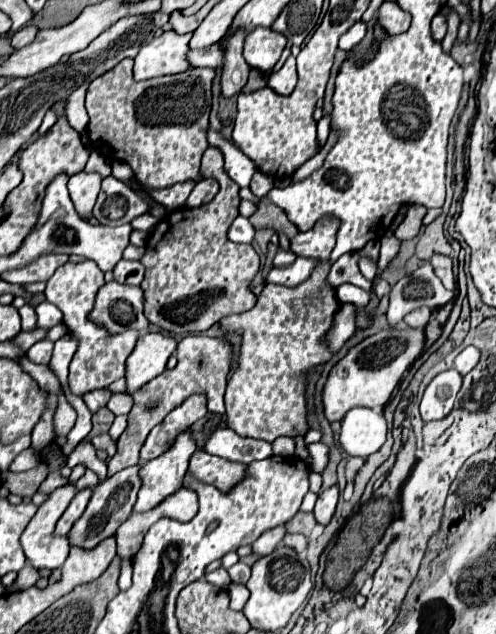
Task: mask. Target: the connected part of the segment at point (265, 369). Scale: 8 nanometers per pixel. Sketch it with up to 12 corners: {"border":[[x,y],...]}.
{"border":[[338,223],[292,239],[320,259],[220,321],[242,333],[226,423],[272,443],[308,431],[304,377],[340,307],[326,283]]}

